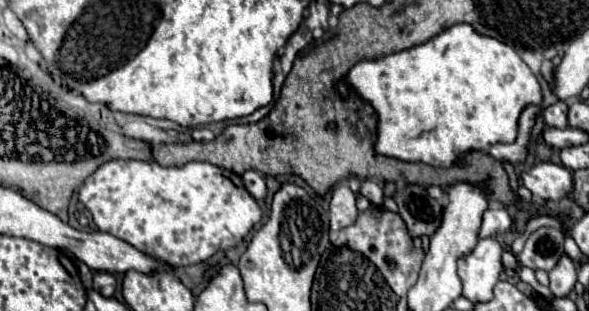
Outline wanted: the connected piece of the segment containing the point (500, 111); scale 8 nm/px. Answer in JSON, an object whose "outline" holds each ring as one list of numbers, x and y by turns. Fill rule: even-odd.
{"outline":[[467,23,453,25,431,41,411,49,357,63,347,77,337,83,337,89,341,95,349,95,349,89,353,89,375,107,379,115,377,153,433,167,451,167,469,151,487,151,495,143,513,143,517,139,521,111,527,105,539,105,543,101,537,77,521,61,517,51,497,39,475,33]]}

